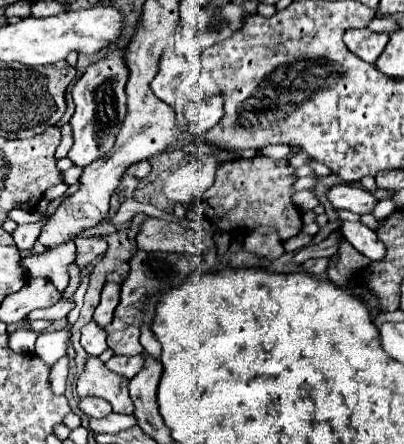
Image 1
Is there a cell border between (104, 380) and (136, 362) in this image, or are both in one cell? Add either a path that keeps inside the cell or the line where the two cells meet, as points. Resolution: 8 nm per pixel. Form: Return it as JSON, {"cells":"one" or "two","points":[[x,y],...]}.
{"cells":"two","points":[[105,363],[107,370],[113,371],[115,374],[121,375],[123,378],[129,380]]}

